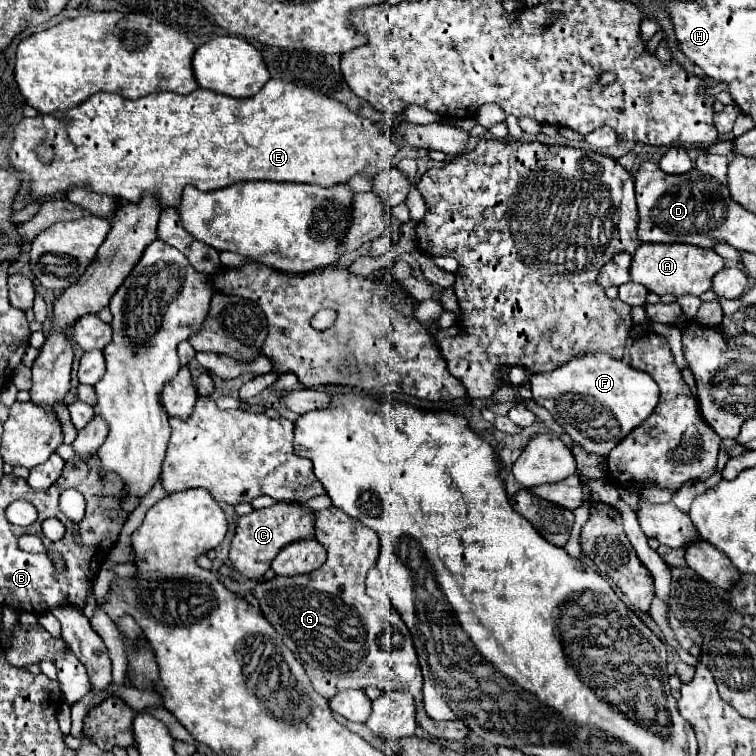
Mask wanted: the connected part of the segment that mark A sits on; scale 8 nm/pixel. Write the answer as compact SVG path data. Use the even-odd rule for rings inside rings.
M642 243L636 253L632 255L630 277L634 283L648 287L652 293L658 295L696 295L700 297L704 291L712 287L712 277L724 269L724 259L716 255L712 249L698 249L696 245L686 243Z

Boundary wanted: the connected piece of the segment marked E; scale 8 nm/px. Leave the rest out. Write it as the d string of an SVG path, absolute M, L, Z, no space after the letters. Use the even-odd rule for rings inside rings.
M270 79L254 97L248 97L248 99L234 99L234 97L228 97L228 95L218 95L214 91L208 91L208 89L196 89L192 93L188 93L188 95L176 95L176 93L164 93L162 91L162 93L146 95L146 97L136 99L136 101L124 99L124 97L120 97L116 93L96 93L96 95L88 97L84 103L68 109L66 113L24 117L14 127L14 139L12 139L12 145L10 145L10 151L8 151L8 163L16 171L30 175L28 193L34 199L40 199L40 197L46 197L46 195L56 195L56 193L62 193L62 191L66 193L72 187L84 187L84 189L90 189L94 193L110 195L110 197L124 199L124 201L130 201L130 203L140 203L144 195L152 195L152 197L156 197L160 201L162 209L168 209L168 207L178 207L180 205L182 189L186 185L194 185L196 189L202 189L202 191L216 191L216 189L222 189L222 187L230 187L232 183L254 181L254 179L262 181L264 179L264 181L278 181L278 183L316 183L320 187L332 187L336 183L346 183L356 173L366 173L366 175L382 173L384 169L388 169L392 165L394 155L396 155L396 145L394 145L386 125L376 125L376 123L372 123L368 119L362 119L362 117L350 113L336 99L318 95L318 93L306 89L306 87L296 87L294 83L286 83L286 81L280 81L280 79ZM38 143L52 145L54 159L50 163L42 163L36 157L34 147Z

